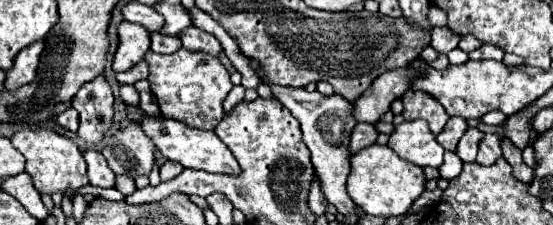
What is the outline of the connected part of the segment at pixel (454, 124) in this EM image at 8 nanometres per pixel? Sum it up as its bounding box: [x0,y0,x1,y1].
[436,117,468,151]

